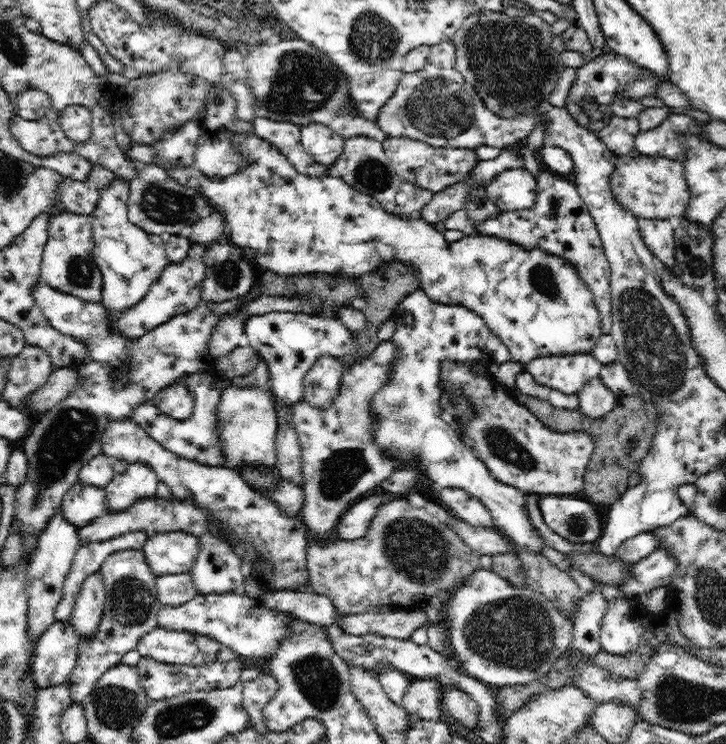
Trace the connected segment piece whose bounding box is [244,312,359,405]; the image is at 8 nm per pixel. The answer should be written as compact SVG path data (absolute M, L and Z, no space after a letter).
M270 312L250 316L244 325L244 335L250 347L267 362L271 390L287 405L302 401L304 377L320 356L341 360L352 357L359 348L353 332L336 317L318 317L305 313Z

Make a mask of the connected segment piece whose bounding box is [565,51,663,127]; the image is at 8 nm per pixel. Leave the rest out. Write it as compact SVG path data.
M614 51L599 54L593 59L585 61L582 66L577 68L576 73L576 80L572 83L566 98L565 109L569 110L573 119L582 127L591 122L588 115L581 110L587 96L593 97L598 104L607 108L616 96L623 96L632 100L639 100L644 96L656 96L656 88L663 82L662 79L656 78L650 70L634 64L630 59Z

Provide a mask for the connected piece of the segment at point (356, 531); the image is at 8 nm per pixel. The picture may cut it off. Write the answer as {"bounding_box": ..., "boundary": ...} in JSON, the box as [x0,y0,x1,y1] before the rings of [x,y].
{"bounding_box":[335,491,386,542],"boundary":[[[378,491],[372,493],[372,496],[368,494],[368,498],[359,499],[342,515],[338,526],[335,527],[335,536],[338,540],[348,542],[362,538],[366,534],[372,518],[378,512],[378,506],[386,502],[384,496],[374,494],[378,494]]]}

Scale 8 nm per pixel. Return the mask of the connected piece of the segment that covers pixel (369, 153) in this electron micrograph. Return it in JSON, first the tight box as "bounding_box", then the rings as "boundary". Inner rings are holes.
{"bounding_box":[330,135,433,215],"boundary":[[[355,135],[344,140],[343,153],[334,161],[330,175],[341,178],[358,192],[378,199],[382,208],[395,215],[418,215],[419,210],[433,197],[429,190],[406,183],[392,168],[382,142],[367,136]]]}

